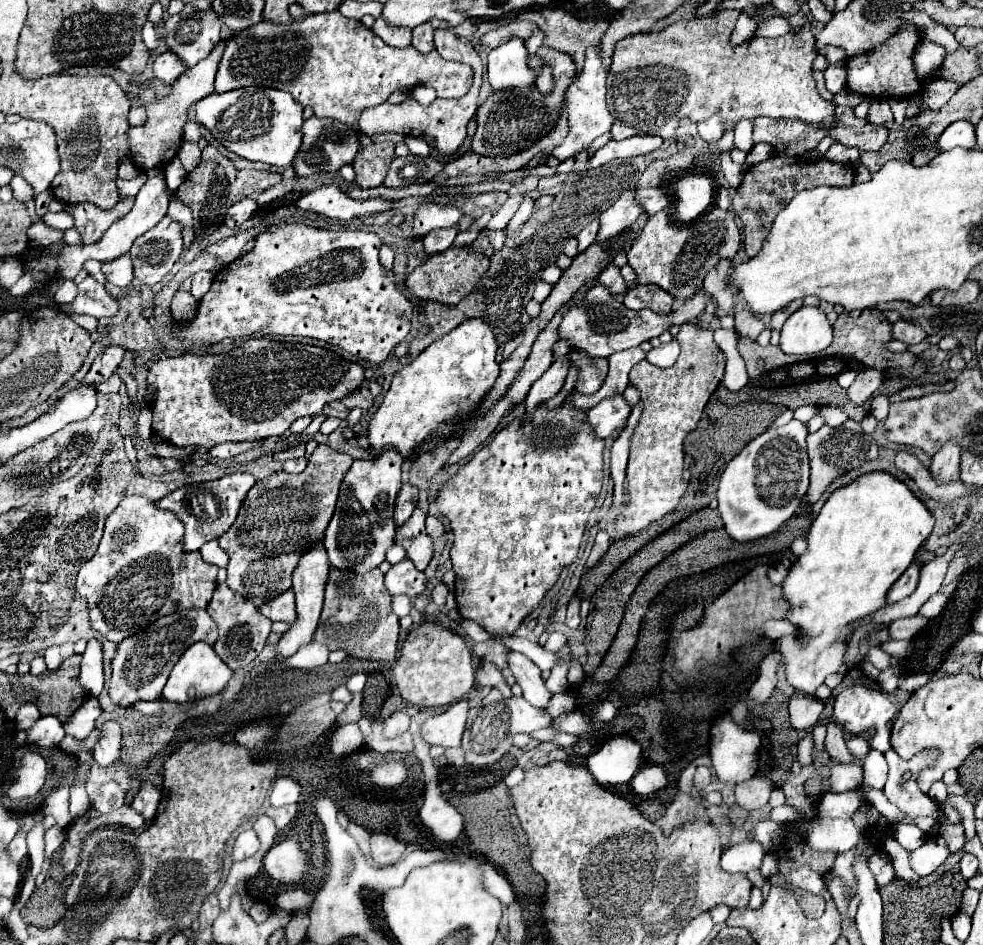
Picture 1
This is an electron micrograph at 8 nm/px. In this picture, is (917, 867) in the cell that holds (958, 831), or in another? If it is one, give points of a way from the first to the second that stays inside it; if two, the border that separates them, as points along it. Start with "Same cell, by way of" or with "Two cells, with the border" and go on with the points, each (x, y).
Two cells, with the border (939, 834), (941, 837), (943, 837), (943, 839), (945, 839), (945, 842), (947, 843), (947, 846), (949, 847), (949, 851), (951, 851), (951, 853)

